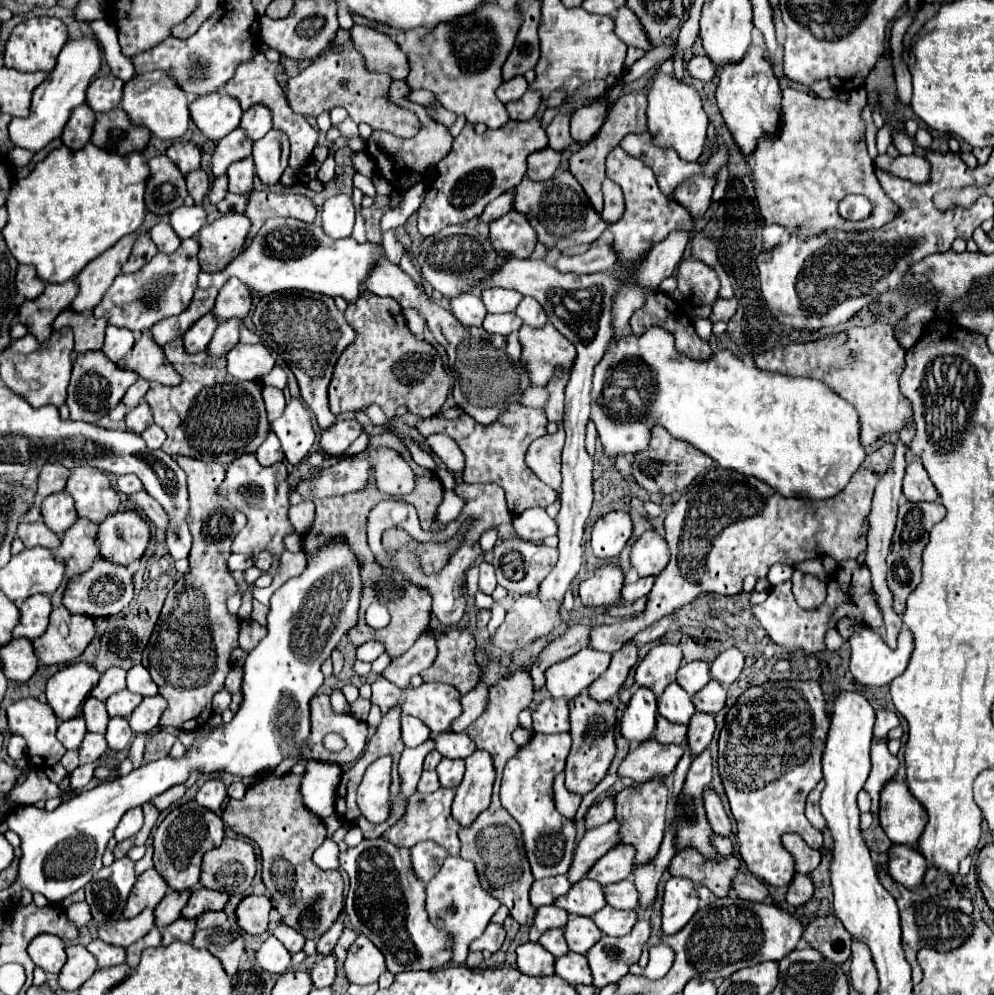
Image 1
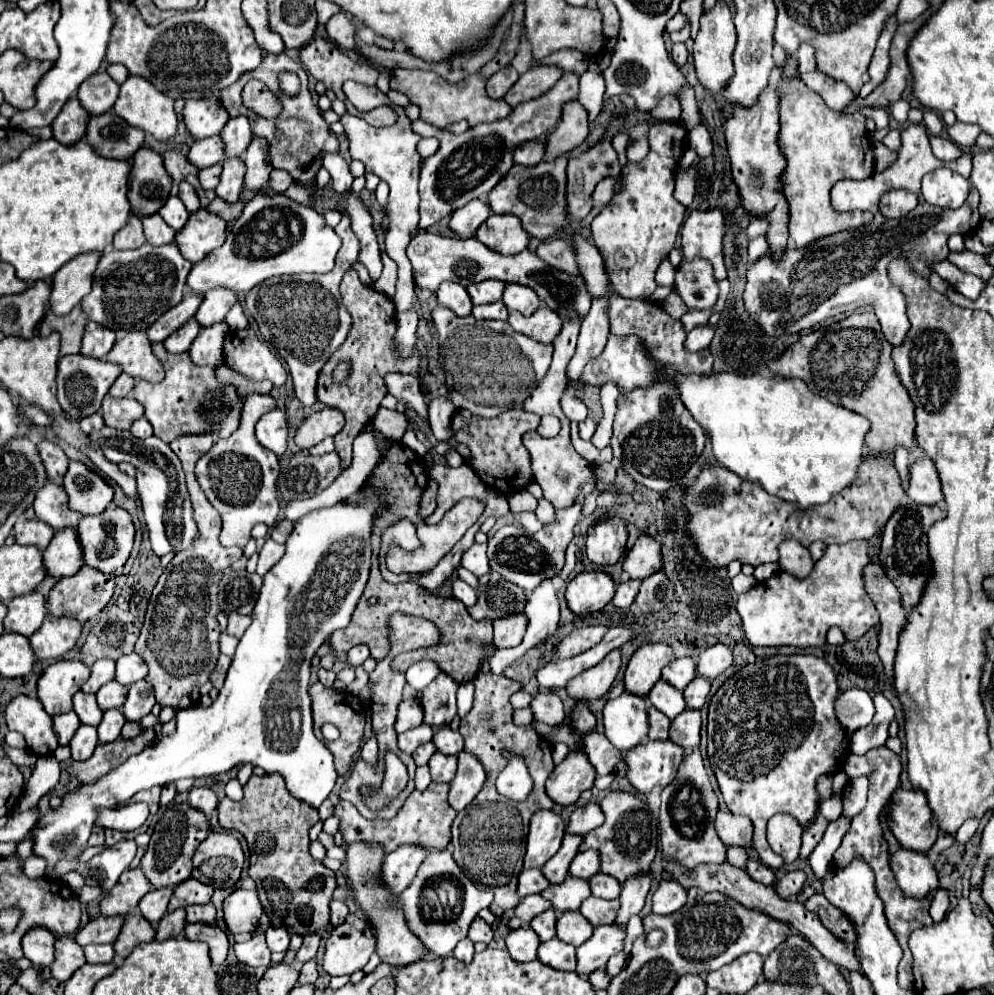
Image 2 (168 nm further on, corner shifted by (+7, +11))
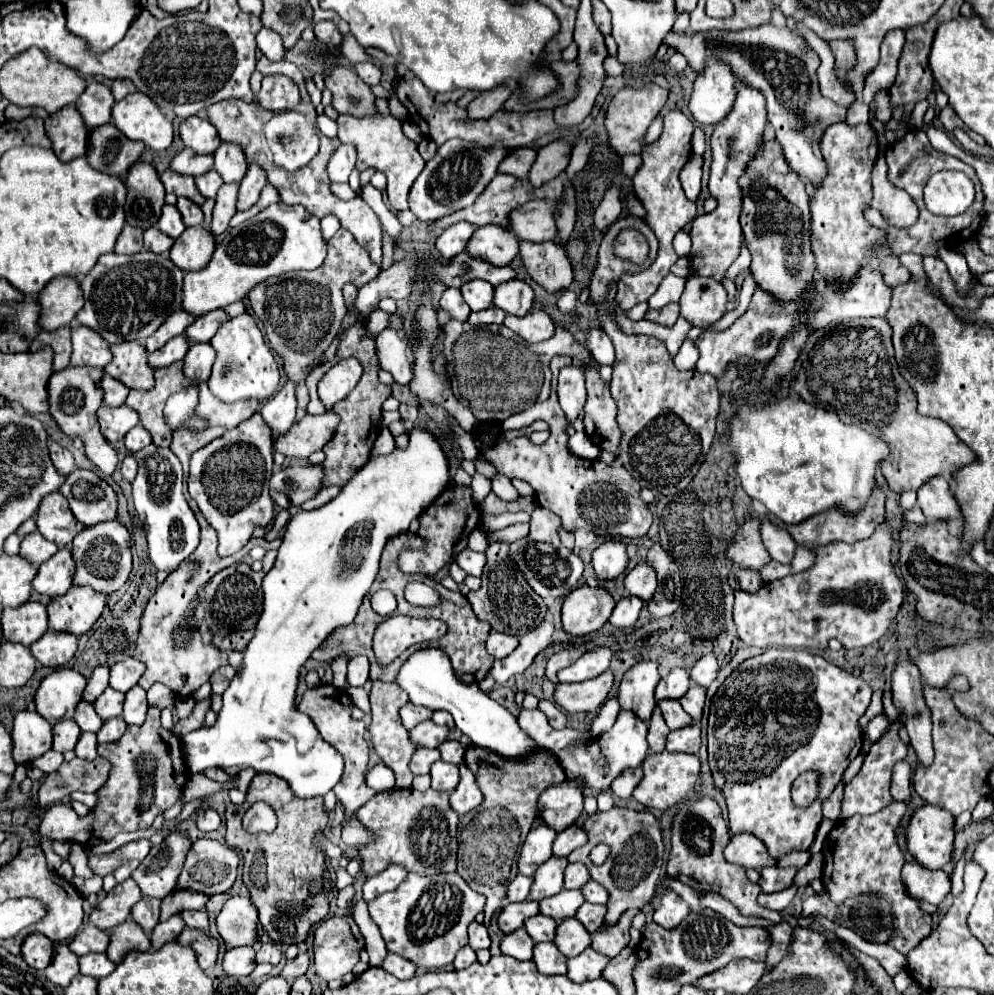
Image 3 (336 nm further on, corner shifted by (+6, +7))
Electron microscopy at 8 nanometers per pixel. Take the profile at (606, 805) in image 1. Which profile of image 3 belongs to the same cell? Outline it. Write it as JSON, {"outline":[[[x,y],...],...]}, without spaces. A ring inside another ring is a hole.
{"outline":[[[574,824],[574,826],[566,828],[564,832],[560,832],[560,834],[556,836],[554,848],[552,848],[552,856],[556,856],[556,858],[566,858],[572,850],[584,846],[586,840],[588,840],[586,832],[584,832],[580,826]]]}

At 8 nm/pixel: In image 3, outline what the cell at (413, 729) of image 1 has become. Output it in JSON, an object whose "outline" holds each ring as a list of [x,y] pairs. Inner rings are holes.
{"outline":[[[408,702],[408,704],[404,704],[404,706],[400,708],[400,718],[402,718],[402,724],[404,724],[408,730],[412,730],[412,726],[416,726],[416,724],[420,724],[420,722],[424,722],[424,720],[430,720],[430,718],[432,718],[432,710]]]}

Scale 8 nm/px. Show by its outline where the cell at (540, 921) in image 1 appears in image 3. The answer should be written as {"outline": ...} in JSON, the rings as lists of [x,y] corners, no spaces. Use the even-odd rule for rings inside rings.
{"outline":[[[518,902],[518,904],[506,904],[498,916],[498,928],[508,934],[518,928],[522,928],[524,920],[530,916],[536,916],[540,912],[538,902]]]}

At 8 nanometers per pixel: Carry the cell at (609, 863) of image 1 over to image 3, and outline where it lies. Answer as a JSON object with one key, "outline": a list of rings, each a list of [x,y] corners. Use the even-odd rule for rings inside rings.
{"outline":[[[576,862],[576,864],[566,866],[566,870],[564,870],[564,888],[580,890],[588,880],[590,880],[590,874],[588,874],[584,864]]]}

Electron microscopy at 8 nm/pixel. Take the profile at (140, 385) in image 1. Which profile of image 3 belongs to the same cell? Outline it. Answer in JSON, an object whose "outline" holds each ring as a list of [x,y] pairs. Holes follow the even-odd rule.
{"outline":[[[104,374],[104,378],[100,380],[100,388],[104,390],[104,404],[106,406],[122,406],[126,396],[128,396],[128,388],[120,382],[116,382],[112,376]]]}

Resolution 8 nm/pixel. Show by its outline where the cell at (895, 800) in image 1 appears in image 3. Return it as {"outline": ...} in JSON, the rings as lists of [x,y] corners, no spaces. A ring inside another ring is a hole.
{"outline":[[[932,804],[914,812],[908,828],[908,852],[926,868],[938,870],[952,860],[954,816]]]}

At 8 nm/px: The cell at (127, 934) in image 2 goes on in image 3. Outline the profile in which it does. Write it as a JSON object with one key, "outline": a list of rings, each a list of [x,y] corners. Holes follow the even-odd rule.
{"outline":[[[126,920],[124,924],[116,926],[110,930],[110,944],[108,944],[108,950],[106,950],[106,956],[114,962],[114,964],[120,964],[122,958],[136,950],[136,952],[146,952],[150,948],[150,940],[148,936],[144,934],[144,930],[132,922],[132,920]]]}

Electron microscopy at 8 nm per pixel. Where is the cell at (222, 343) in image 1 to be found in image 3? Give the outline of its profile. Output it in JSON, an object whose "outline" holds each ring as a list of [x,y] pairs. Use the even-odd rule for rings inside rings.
{"outline":[[[192,344],[188,348],[188,354],[184,356],[184,376],[192,382],[206,382],[212,370],[212,362],[216,358],[216,352],[212,346],[206,344]]]}

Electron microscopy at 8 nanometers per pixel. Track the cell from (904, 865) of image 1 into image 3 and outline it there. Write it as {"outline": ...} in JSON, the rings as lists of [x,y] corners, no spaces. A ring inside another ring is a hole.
{"outline":[[[916,862],[902,868],[902,880],[914,900],[940,904],[952,888],[950,876],[944,870],[928,870]]]}

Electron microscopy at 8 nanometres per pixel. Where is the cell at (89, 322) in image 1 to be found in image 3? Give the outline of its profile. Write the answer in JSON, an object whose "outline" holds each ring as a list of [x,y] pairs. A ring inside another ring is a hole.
{"outline":[[[64,326],[56,332],[44,332],[40,330],[40,334],[36,336],[36,340],[32,342],[30,350],[40,350],[44,346],[52,346],[54,350],[54,362],[52,362],[52,370],[64,370],[70,364],[70,354],[72,354],[72,344],[70,344],[70,326]]]}

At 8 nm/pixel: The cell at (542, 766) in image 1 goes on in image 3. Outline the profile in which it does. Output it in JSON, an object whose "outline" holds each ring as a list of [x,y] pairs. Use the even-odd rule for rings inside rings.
{"outline":[[[540,824],[538,828],[530,830],[518,858],[518,872],[524,876],[532,876],[538,870],[538,866],[552,856],[554,838],[556,832],[546,824]]]}

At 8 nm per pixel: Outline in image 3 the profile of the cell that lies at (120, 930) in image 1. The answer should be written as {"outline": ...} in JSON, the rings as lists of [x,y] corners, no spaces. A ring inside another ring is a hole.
{"outline":[[[88,924],[86,928],[82,928],[74,938],[72,942],[68,944],[68,948],[76,954],[76,956],[84,956],[84,954],[90,954],[90,952],[106,952],[108,948],[108,934],[92,924]]]}

